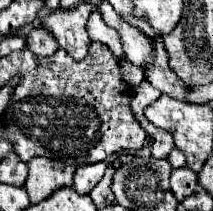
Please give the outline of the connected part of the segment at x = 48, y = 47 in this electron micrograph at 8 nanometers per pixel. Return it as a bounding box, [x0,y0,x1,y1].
[26,28,58,56]

